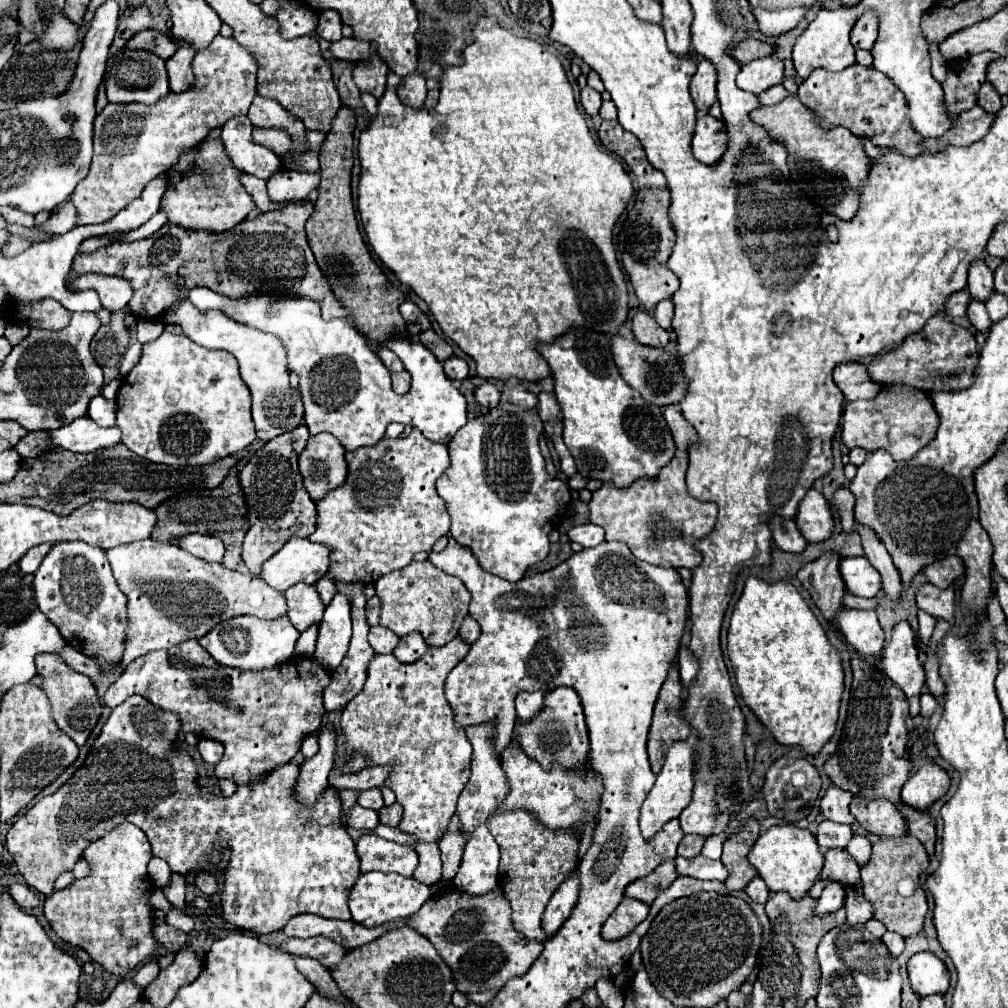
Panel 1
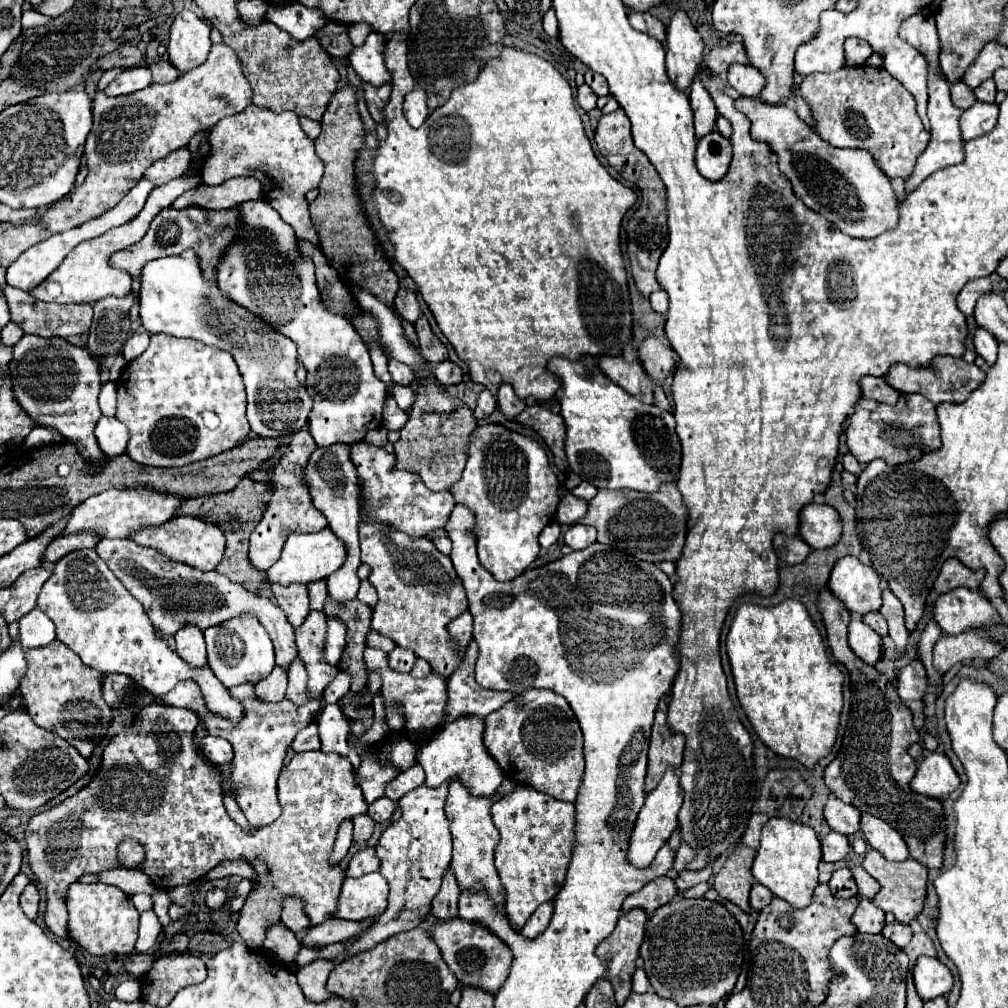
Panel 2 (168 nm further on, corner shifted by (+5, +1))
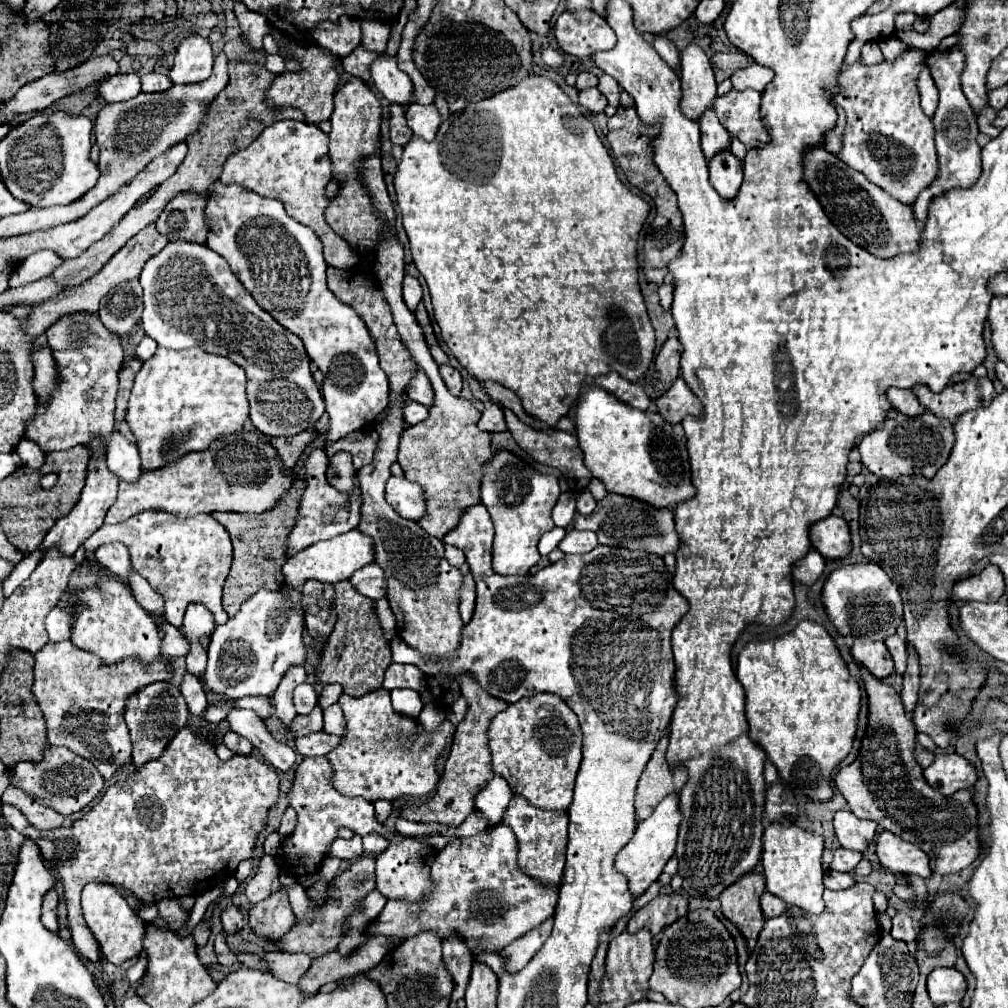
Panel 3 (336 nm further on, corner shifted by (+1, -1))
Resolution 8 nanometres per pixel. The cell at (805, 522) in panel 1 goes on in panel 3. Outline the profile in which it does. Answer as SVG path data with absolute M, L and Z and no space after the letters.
M829 515L815 521L809 527L811 547L817 549L825 559L841 559L851 551L849 525L839 515Z

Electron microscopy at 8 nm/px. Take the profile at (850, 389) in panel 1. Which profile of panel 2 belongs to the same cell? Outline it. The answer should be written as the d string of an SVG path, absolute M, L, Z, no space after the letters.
M863 377L861 389L865 399L875 399L877 403L887 403L887 405L895 405L895 401L901 395L883 377Z

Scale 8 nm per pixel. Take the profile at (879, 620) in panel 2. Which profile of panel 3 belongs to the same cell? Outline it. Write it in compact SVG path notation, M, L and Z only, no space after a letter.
M897 633L889 635L885 639L885 645L887 645L887 649L889 649L889 653L891 653L893 661L895 661L895 671L903 673L903 669L907 665L907 653L905 653L905 639L903 639L903 635L901 637Z

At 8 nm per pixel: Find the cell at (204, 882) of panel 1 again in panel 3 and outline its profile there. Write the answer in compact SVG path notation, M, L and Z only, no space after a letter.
M227 905L221 913L221 923L223 923L225 933L237 933L245 925L245 919L237 905Z

